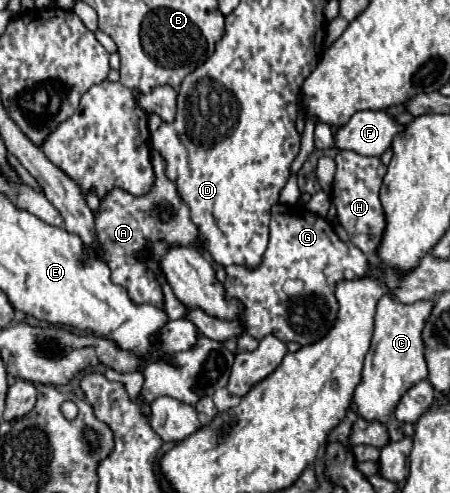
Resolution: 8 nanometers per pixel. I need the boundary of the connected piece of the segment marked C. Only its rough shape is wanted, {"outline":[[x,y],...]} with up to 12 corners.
{"outline":[[384,294],[354,392],[366,420],[386,422],[428,376],[422,330],[434,300]]}

